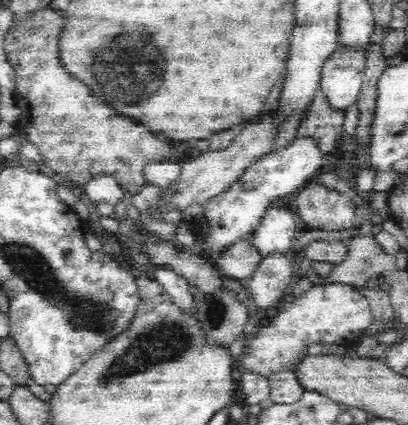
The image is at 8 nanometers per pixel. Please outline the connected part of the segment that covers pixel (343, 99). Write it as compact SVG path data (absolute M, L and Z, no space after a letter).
M337 48L321 68L319 91L334 110L345 111L359 96L366 53Z

